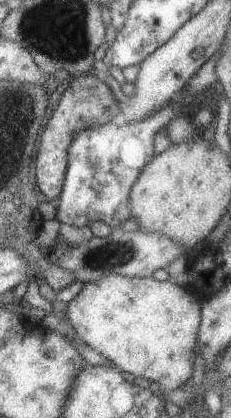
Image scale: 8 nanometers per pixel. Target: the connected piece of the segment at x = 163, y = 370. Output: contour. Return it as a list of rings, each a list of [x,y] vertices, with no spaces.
[[[107,275],[99,281],[87,283],[71,301],[61,305],[67,310],[67,317],[78,337],[95,352],[113,361],[120,372],[159,383],[162,391],[175,391],[192,381],[197,333],[202,319],[202,305],[189,291],[172,282],[147,278]]]

